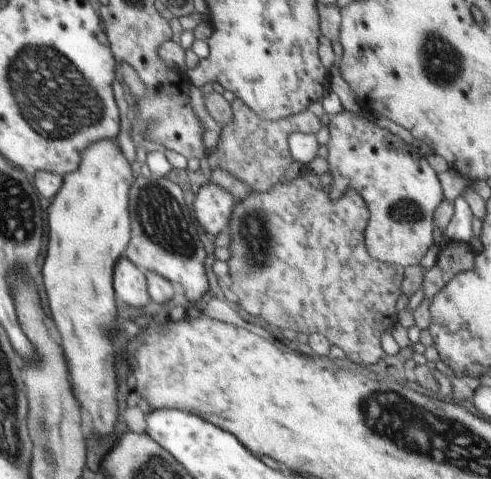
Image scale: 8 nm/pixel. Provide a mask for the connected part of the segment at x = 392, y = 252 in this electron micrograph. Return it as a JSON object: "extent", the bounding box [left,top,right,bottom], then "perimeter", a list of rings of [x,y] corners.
{"extent":[325,109,443,267],"perimeter":[[[342,109],[336,114],[329,114],[328,120],[329,139],[325,145],[325,159],[332,178],[330,197],[340,200],[350,189],[356,190],[363,197],[363,202],[366,202],[367,210],[370,212],[364,228],[363,243],[373,258],[400,267],[419,265],[429,246],[435,243],[433,218],[443,198],[437,176],[425,162],[425,156],[416,153],[407,138],[401,138],[405,135],[400,134],[397,138],[389,130],[380,128],[356,112]]]}

